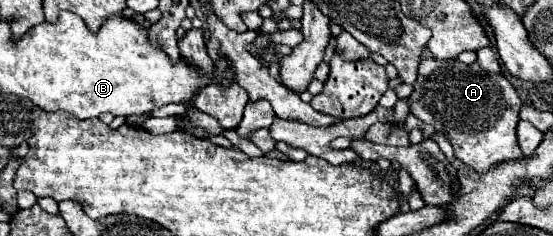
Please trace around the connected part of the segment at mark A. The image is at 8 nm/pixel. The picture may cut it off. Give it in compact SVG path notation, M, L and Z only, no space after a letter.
M456 58L422 60L408 104L410 112L424 124L442 132L454 146L456 158L476 172L486 172L492 164L504 160L522 158L522 150L516 140L522 102L516 88L500 72L486 72L478 62L468 66Z

